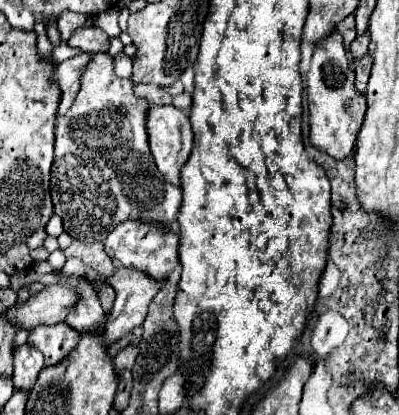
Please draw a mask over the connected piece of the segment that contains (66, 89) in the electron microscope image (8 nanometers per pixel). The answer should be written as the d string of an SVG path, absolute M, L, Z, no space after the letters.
M79 54L71 60L65 60L61 64L57 64L55 68L55 82L59 84L61 88L61 104L59 104L59 114L65 114L77 92L79 92L79 80L81 80L81 74L83 74L83 68L87 68L87 64L91 62L91 56L87 54Z

